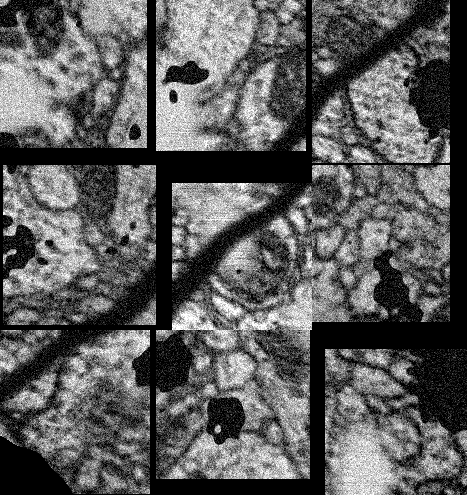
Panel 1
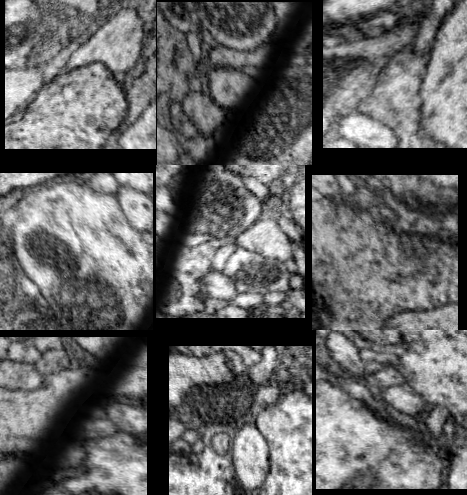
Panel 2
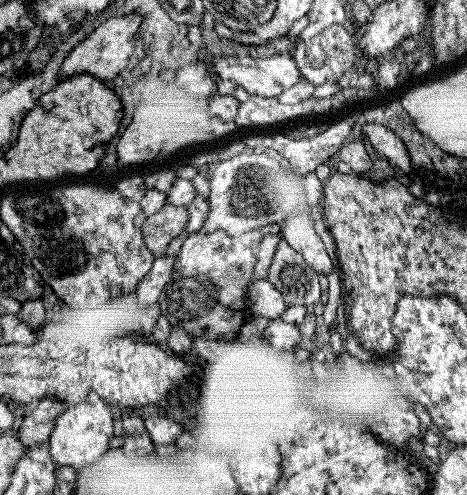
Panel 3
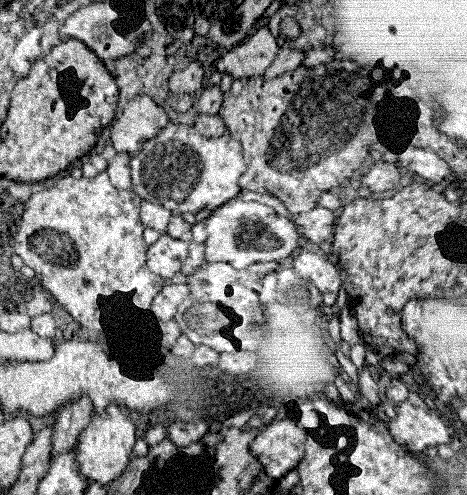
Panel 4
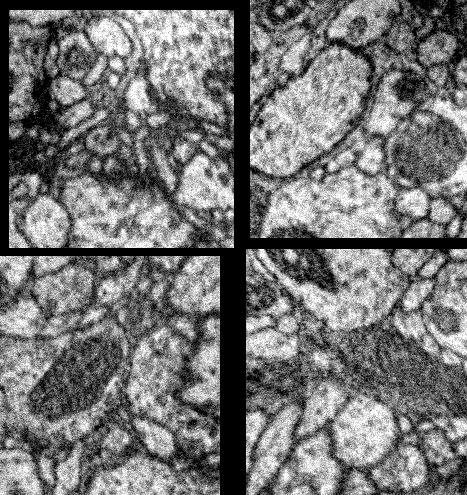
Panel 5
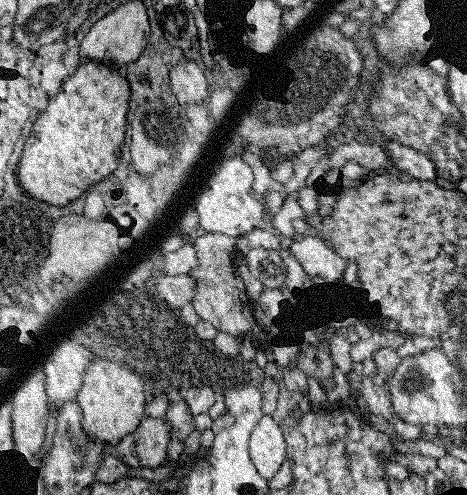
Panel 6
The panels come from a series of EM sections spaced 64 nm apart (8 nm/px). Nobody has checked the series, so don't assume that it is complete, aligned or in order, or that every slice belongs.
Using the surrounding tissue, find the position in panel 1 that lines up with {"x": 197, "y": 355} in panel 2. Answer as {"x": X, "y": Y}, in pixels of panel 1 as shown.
{"x": 145, "y": 207}

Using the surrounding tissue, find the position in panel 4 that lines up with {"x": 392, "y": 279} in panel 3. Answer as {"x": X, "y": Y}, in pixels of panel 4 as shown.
{"x": 399, "y": 283}

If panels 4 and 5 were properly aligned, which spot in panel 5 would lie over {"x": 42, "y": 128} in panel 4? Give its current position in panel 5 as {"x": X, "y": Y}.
{"x": 286, "y": 138}

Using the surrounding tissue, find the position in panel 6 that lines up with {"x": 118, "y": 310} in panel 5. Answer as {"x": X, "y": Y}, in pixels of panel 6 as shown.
{"x": 340, "y": 25}

